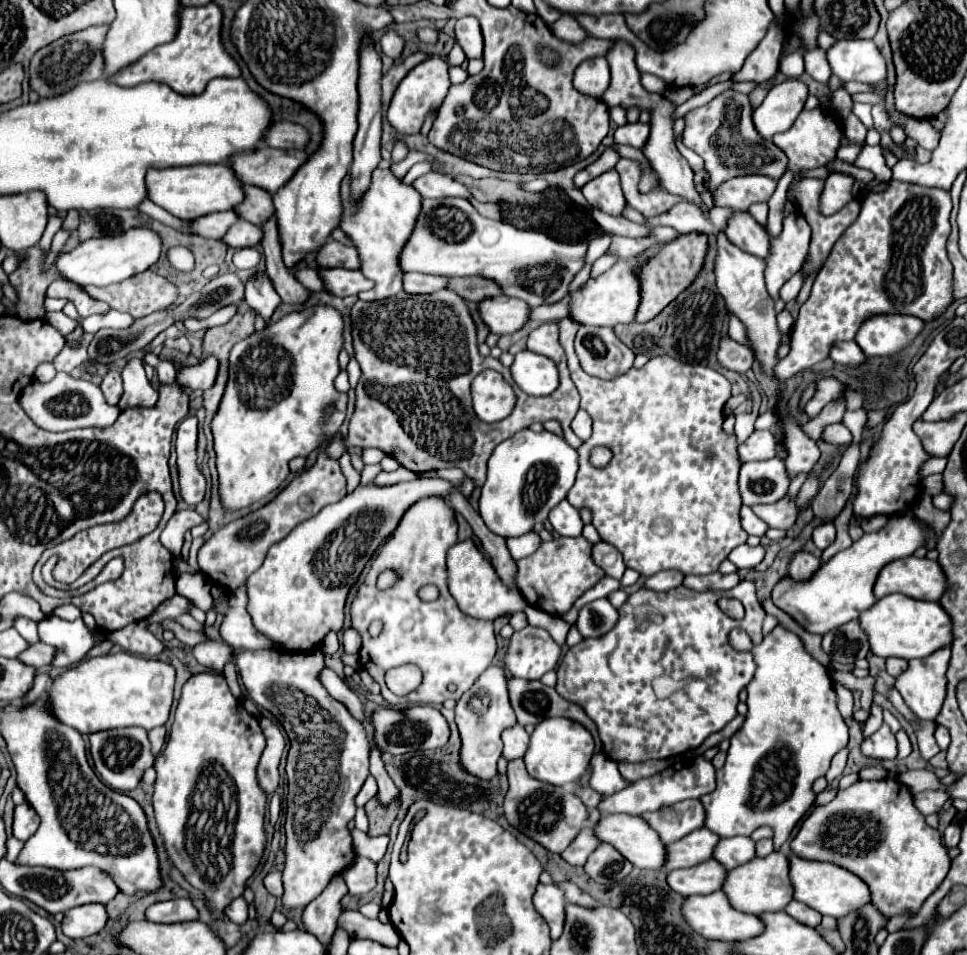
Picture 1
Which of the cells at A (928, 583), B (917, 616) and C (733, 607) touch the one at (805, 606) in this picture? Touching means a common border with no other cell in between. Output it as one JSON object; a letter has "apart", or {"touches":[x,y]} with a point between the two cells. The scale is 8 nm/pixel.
{"A":{"touches":[883,568]},"B":{"touches":[868,608]},"C":"apart"}

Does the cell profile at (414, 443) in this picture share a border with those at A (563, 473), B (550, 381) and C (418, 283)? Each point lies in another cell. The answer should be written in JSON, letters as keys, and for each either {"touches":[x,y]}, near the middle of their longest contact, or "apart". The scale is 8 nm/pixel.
{"A":{"touches":[493,451]},"B":{"touches":[557,370]},"C":{"touches":[424,294]}}

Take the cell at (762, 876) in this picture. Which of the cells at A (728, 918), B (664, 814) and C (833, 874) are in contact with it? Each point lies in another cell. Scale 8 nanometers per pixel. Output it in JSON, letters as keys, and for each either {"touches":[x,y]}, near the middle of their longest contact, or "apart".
{"A":{"touches":[736,908]},"B":"apart","C":{"touches":[790,878]}}

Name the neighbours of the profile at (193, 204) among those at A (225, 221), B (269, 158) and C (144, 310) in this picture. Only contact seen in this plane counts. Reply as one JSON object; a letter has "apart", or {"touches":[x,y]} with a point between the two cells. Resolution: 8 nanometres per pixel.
{"A":{"touches":[212,212]},"B":{"touches":[236,174]},"C":"apart"}

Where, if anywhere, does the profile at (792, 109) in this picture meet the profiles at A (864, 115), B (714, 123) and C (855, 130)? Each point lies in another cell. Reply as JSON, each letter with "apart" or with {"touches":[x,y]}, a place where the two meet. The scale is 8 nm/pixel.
{"A":"apart","B":{"touches":[757,129]},"C":"apart"}

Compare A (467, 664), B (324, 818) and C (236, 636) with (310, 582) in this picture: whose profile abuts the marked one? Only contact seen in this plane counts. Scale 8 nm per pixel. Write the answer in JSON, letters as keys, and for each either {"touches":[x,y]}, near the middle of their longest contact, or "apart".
{"A":{"touches":[402,516]},"B":{"touches":[293,651]},"C":{"touches":[252,620]}}

